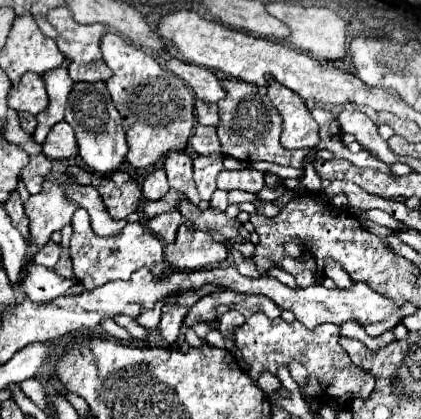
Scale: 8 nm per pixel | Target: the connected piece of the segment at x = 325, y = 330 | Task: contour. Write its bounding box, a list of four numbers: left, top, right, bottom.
[235,313,375,403]

